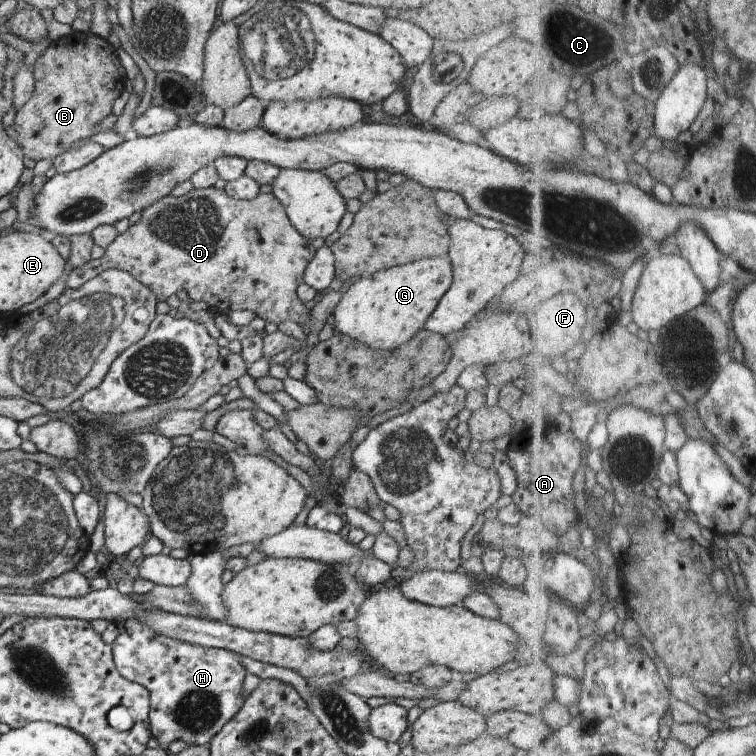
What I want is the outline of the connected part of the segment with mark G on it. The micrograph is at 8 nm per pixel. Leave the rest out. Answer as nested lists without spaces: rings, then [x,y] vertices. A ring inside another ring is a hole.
[[[449,255],[433,256],[358,279],[343,294],[332,319],[335,330],[374,350],[396,350],[424,329],[428,317],[450,284],[453,272]]]

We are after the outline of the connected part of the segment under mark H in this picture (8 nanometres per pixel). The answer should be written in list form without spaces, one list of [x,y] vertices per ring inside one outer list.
[[[133,619],[125,620],[118,626],[120,634],[111,644],[115,668],[123,678],[139,683],[149,691],[151,735],[158,739],[161,749],[167,752],[169,745],[178,740],[188,745],[209,745],[245,702],[242,690],[249,673],[240,663],[240,655],[227,649],[204,647],[164,637]]]

